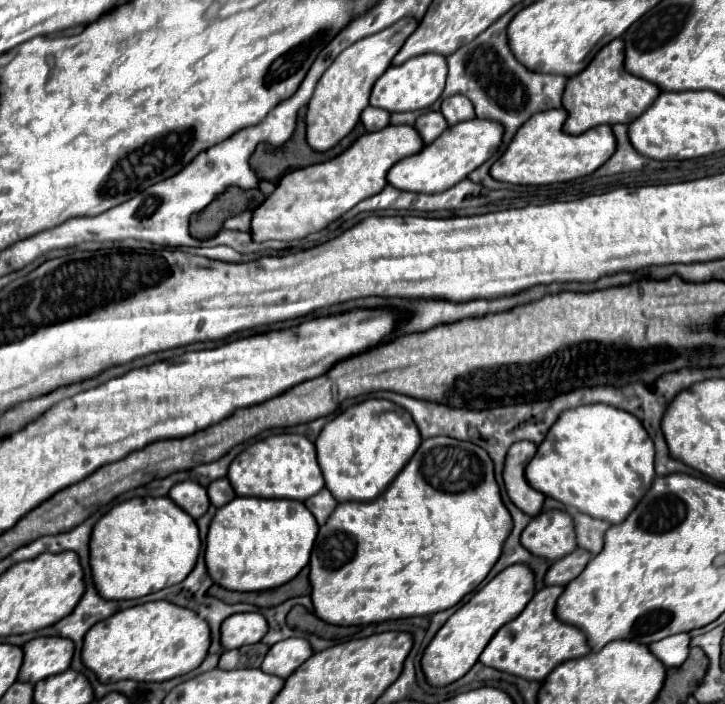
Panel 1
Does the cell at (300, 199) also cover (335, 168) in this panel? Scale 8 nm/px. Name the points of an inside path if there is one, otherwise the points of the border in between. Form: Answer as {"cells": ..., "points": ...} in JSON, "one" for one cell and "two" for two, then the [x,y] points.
{"cells":"one","points":[[303,184]]}

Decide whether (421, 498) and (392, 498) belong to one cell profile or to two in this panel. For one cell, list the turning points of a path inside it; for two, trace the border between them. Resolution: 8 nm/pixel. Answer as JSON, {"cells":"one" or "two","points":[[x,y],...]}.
{"cells":"one","points":[[403,502]]}

